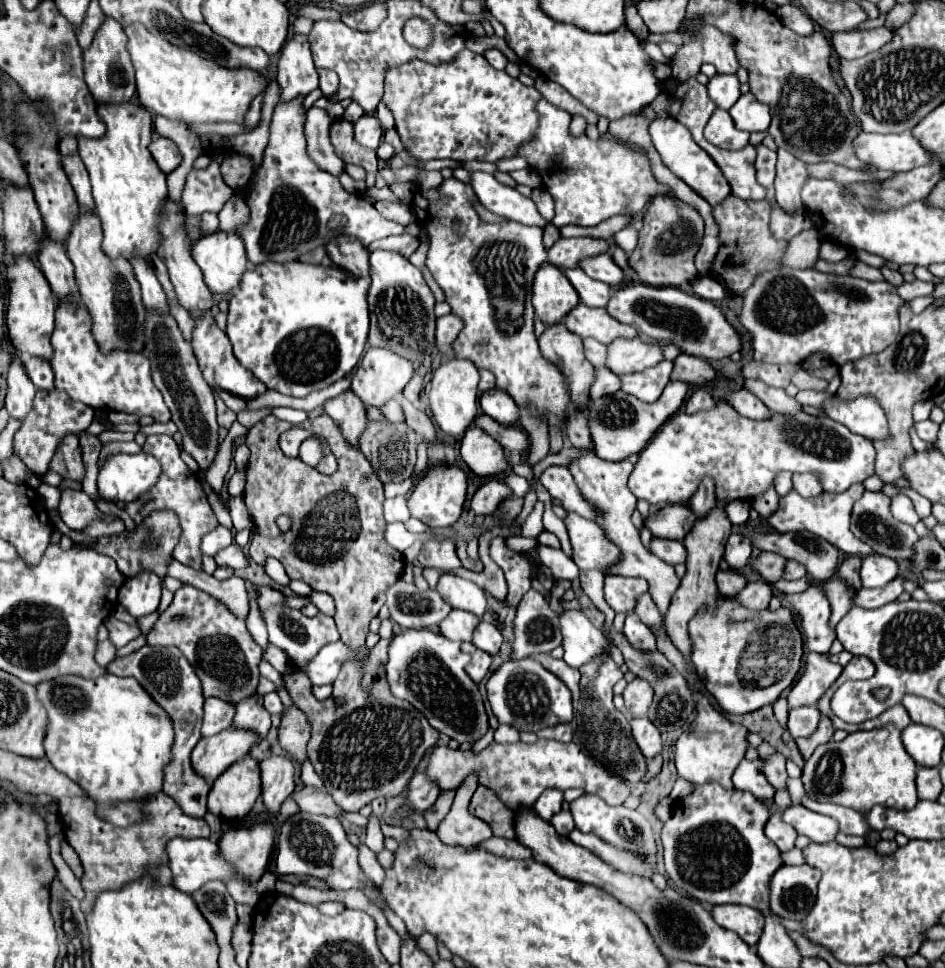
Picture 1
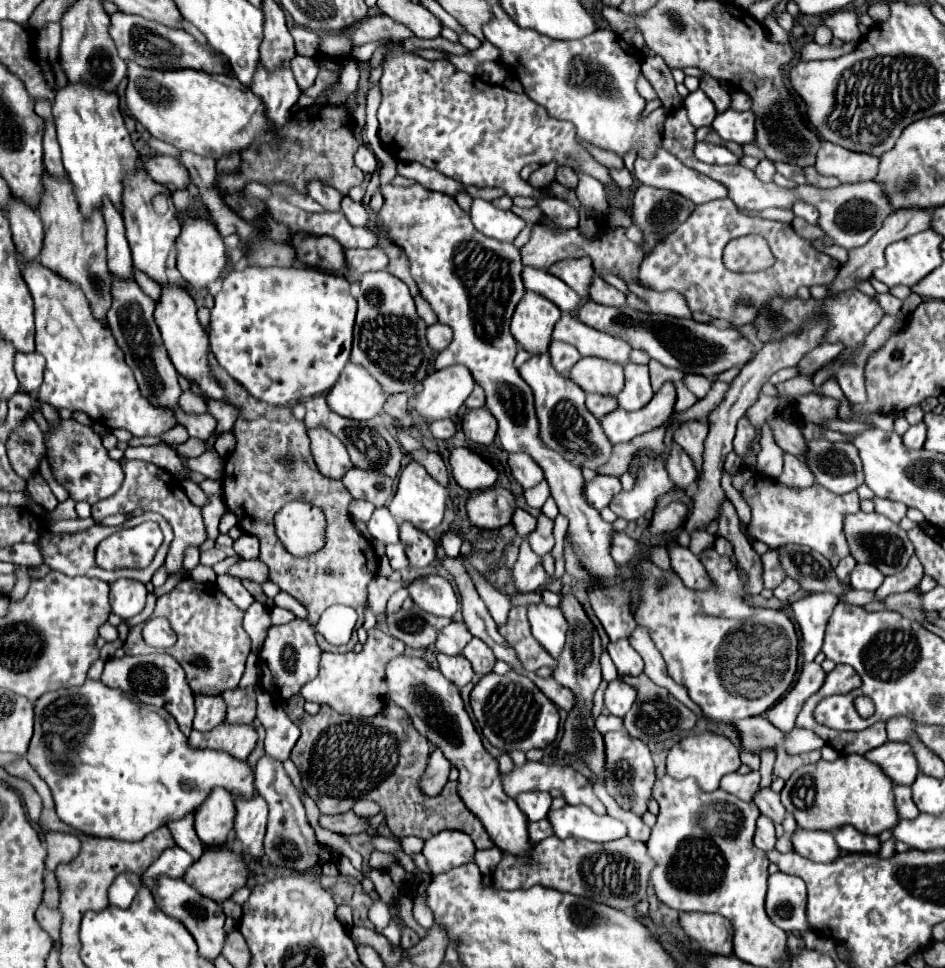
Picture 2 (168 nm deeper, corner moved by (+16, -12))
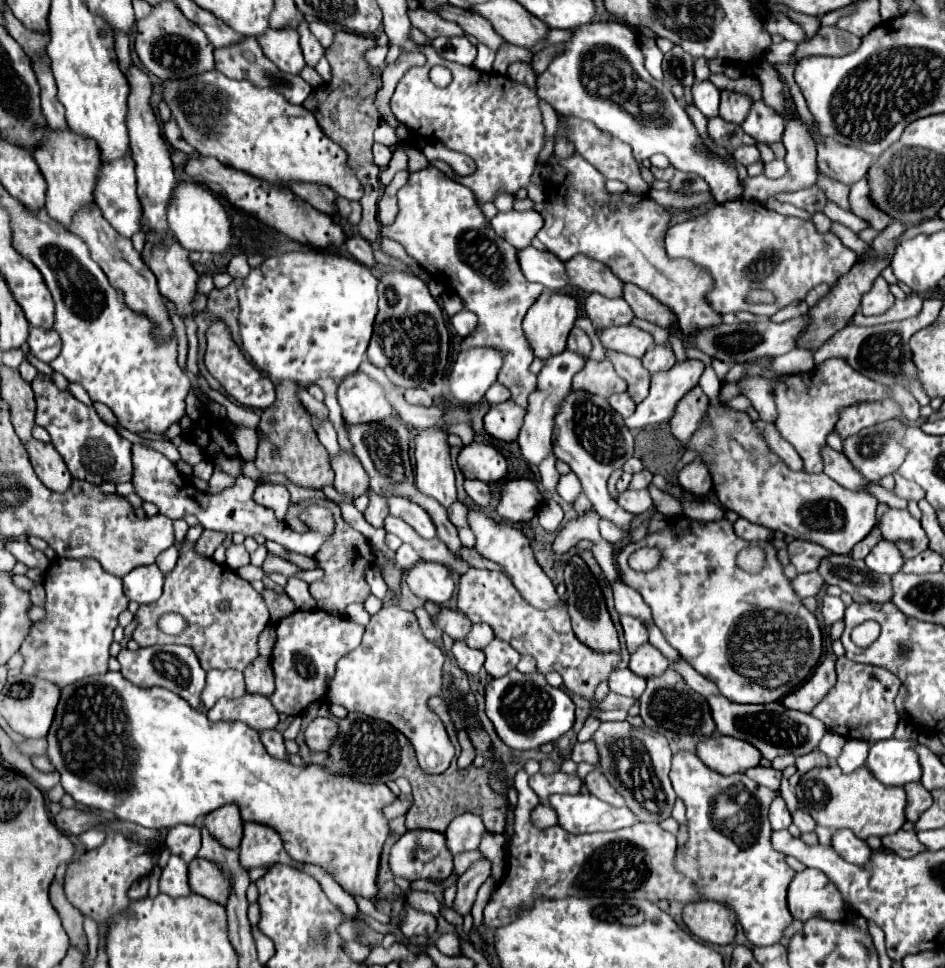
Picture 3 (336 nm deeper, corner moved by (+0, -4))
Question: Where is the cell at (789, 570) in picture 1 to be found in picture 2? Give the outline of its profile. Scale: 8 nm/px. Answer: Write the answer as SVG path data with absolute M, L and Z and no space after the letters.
M786 578L776 590L774 590L774 596L778 598L778 600L782 600L782 602L786 602L794 592L798 592L800 590L800 584L796 582L796 580L792 580L792 578Z

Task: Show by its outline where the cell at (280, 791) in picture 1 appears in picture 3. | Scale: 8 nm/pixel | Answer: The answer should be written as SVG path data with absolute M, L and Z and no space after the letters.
M244 822L244 838L240 844L240 862L244 868L270 866L276 862L294 866L296 862L286 854L280 834L260 822Z

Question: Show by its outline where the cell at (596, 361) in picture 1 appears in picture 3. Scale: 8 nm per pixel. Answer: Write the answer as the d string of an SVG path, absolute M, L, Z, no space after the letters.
M578 326L572 328L572 332L570 332L570 336L568 336L568 350L576 352L576 354L580 354L580 356L584 356L584 358L590 356L590 352L592 352L592 342L590 342L588 334L586 334L582 328L578 328Z

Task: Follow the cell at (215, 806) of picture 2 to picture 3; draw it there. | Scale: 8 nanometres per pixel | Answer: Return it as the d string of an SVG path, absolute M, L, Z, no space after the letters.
M224 804L222 808L210 812L204 818L206 828L216 834L216 840L220 840L220 844L224 844L226 848L238 848L240 840L242 840L242 816L240 816L240 808L236 804Z

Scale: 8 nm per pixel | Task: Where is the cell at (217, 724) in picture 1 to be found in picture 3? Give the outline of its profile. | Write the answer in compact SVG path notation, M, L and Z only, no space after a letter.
M210 672L206 676L206 688L202 692L202 702L210 710L220 698L238 700L246 694L242 672Z

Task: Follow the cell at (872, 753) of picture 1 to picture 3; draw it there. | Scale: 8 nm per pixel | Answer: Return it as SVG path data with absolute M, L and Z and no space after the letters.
M830 764L826 768L812 768L806 772L798 786L796 796L800 806L816 820L816 824L830 830L848 828L862 840L868 836L894 834L906 822L906 792L902 786L884 786L866 766L860 766L852 774L844 774L840 766Z

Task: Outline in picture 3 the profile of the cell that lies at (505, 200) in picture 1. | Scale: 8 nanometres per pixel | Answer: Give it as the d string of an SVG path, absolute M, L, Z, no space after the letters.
M508 210L498 212L490 220L490 224L498 236L504 236L504 240L516 244L516 248L526 248L530 246L536 232L542 228L542 216L536 210Z

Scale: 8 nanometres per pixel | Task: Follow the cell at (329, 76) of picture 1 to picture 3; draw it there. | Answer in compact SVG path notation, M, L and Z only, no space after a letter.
M304 22L304 24L300 24L300 46L302 46L302 52L304 52L304 60L306 60L306 64L310 66L310 68L314 68L318 62L320 62L320 58L324 56L324 48L322 48L322 44L312 36L312 32L308 30L308 24Z

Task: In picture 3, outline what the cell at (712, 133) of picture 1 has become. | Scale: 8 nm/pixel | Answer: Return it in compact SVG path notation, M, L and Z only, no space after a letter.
M738 146L738 148L732 152L732 156L734 156L740 164L744 164L744 166L760 160L760 152L758 152L756 146Z

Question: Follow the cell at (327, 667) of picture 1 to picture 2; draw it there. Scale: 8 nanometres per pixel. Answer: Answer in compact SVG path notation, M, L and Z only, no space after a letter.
M380 628L368 630L368 640L364 642L360 652L346 652L346 654L322 654L320 672L314 680L310 680L302 688L302 696L308 702L316 702L320 706L330 706L332 710L346 714L346 716L376 716L376 712L382 712L388 704L388 686L384 680L384 670L388 660L394 660L396 656L404 654L404 644L396 640L394 636L388 636Z

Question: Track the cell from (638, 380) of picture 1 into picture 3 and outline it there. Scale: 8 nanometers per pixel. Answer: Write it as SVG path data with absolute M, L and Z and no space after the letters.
M670 344L664 346L652 346L644 356L642 356L642 364L650 374L658 374L658 372L666 372L674 366L676 358L672 354Z

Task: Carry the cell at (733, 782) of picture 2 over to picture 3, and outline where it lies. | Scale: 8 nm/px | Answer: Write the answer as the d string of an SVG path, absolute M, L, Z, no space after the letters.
M754 766L750 770L744 772L750 780L770 788L770 790L778 790L780 786L780 778L782 778L782 772L780 770L774 770L774 768L762 768L762 766Z

